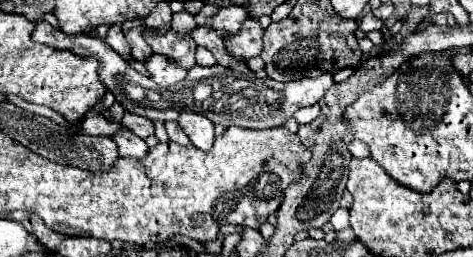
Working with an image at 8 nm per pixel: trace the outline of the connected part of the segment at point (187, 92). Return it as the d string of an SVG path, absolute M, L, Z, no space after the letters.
M34 21L34 31L32 31L32 41L44 43L48 47L58 47L58 49L70 49L80 57L94 57L98 61L98 77L102 83L114 93L114 97L122 103L126 111L132 113L142 113L144 117L152 121L176 121L180 113L200 113L208 117L214 125L222 125L224 129L228 127L246 127L246 129L266 129L283 125L292 117L294 111L302 107L316 105L324 93L332 87L332 75L324 73L322 77L316 79L300 79L294 81L292 85L282 85L270 81L270 89L274 91L274 99L266 99L266 81L254 79L256 75L252 71L244 71L238 77L236 85L236 71L230 67L222 65L212 65L212 67L202 67L196 65L192 71L188 71L188 77L182 79L182 83L162 89L150 77L134 71L112 47L108 47L104 41L98 41L94 37L82 35L82 37L66 37L58 29L54 29L46 21Z

